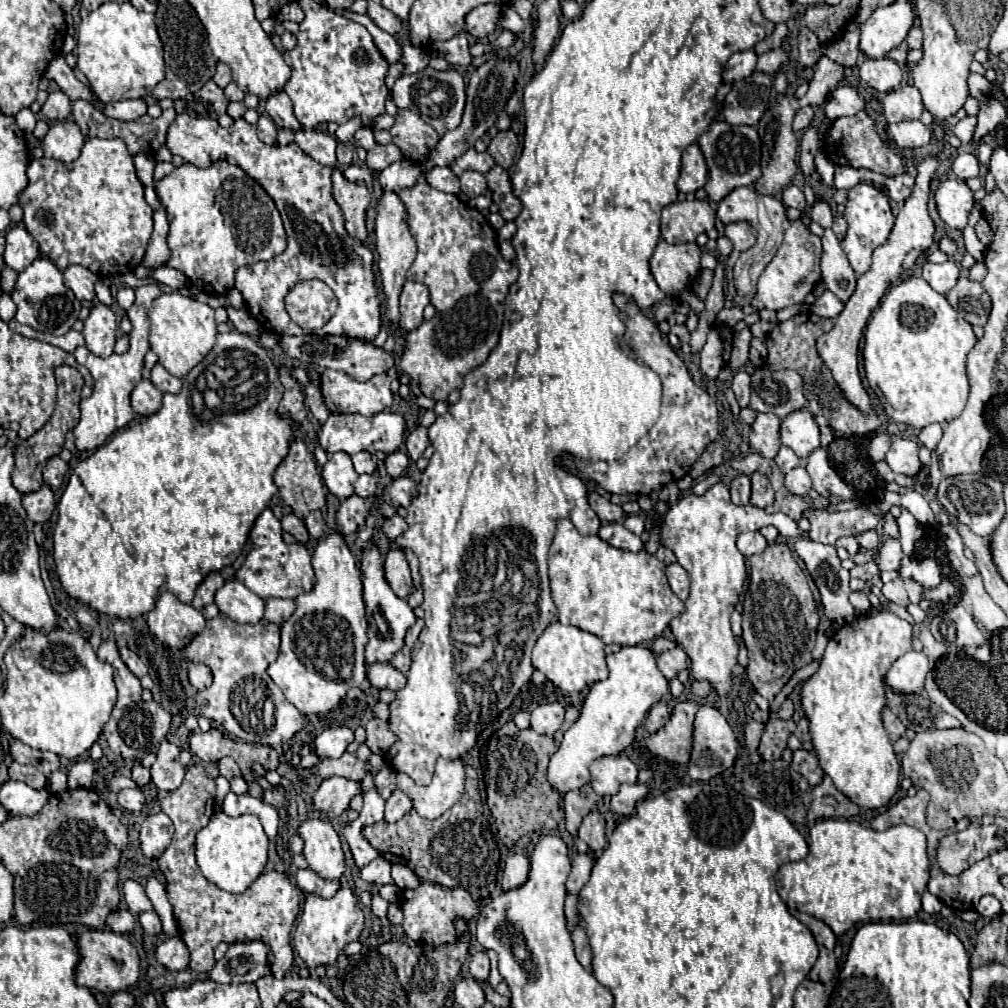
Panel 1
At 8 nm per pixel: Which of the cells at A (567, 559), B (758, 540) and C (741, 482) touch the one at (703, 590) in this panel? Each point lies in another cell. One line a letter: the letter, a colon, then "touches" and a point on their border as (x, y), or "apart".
A: touches (677, 616)
B: touches (737, 546)
C: touches (731, 500)

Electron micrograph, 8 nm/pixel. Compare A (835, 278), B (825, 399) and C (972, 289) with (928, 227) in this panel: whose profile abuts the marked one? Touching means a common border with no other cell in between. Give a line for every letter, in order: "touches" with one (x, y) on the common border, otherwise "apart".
A: touches (854, 291)
B: touches (833, 377)
C: apart

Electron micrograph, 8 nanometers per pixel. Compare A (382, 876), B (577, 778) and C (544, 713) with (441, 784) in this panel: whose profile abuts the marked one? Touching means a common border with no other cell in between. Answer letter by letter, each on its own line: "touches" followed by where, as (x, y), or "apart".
A: apart
B: apart
C: apart

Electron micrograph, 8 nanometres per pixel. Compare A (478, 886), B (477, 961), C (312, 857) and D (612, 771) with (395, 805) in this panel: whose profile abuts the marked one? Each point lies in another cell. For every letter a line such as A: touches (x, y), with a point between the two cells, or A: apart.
A: touches (398, 819)
B: apart
C: apart
D: apart

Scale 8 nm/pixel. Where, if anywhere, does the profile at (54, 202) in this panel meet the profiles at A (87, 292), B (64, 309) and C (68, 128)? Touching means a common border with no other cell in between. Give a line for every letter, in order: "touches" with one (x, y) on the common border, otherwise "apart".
A: touches (84, 266)
B: touches (52, 261)
C: touches (64, 161)

